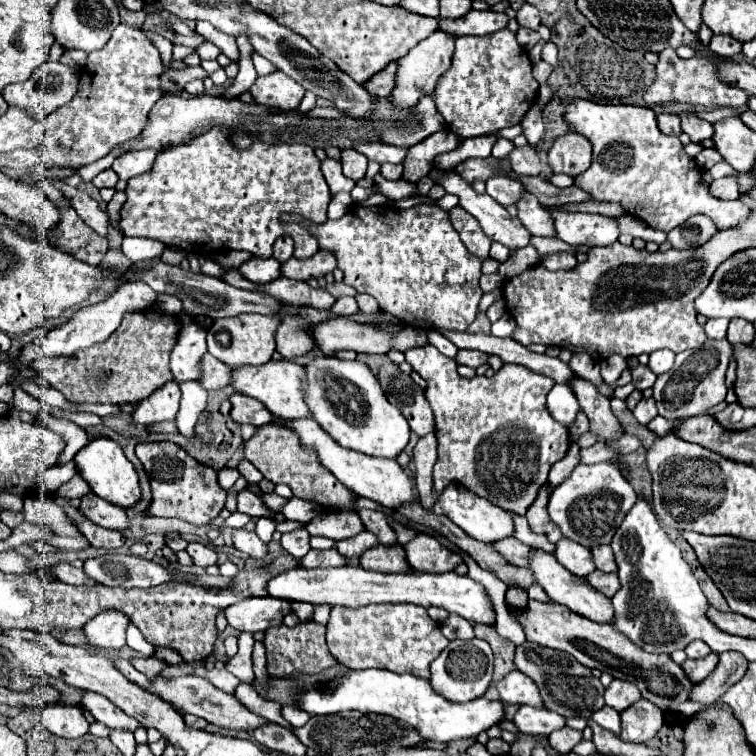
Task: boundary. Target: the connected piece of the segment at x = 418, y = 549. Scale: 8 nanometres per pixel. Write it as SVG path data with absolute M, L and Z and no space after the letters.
M419 535L405 545L407 561L415 571L423 573L449 573L463 563L463 557L449 551L437 539L429 535Z

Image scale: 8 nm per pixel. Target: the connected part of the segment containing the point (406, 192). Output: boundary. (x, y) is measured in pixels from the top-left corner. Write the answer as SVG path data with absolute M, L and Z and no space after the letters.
M381 173L375 175L375 185L379 187L379 191L389 197L391 201L401 201L401 199L409 199L409 197L417 197L417 185L409 183L405 179L397 179L397 181L387 181L383 179Z

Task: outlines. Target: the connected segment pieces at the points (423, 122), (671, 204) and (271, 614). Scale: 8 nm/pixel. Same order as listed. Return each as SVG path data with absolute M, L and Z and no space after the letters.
M423 95L415 111L395 111L389 97L375 99L375 119L379 119L379 131L383 131L383 143L397 147L413 147L445 127L431 95Z
M577 99L567 107L565 119L573 131L585 135L593 145L593 163L585 173L575 177L575 185L587 191L595 201L619 203L625 213L639 217L649 227L665 233L669 233L679 223L685 223L691 215L707 215L717 225L717 229L737 227L739 223L745 223L749 219L751 207L743 199L725 201L711 195L709 185L703 183L703 171L699 171L695 159L685 153L679 137L669 137L659 131L657 115L653 109L637 105L605 105Z
M251 597L227 607L227 623L239 631L265 631L267 627L279 627L281 615L293 613L293 601L275 597Z

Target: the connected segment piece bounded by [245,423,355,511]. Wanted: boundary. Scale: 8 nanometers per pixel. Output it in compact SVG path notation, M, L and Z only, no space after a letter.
M263 425L259 431L245 443L245 457L273 483L285 483L293 489L295 497L317 501L323 509L347 509L353 501L353 493L335 479L335 475L321 467L317 455L309 449L303 449L297 435L281 425Z

